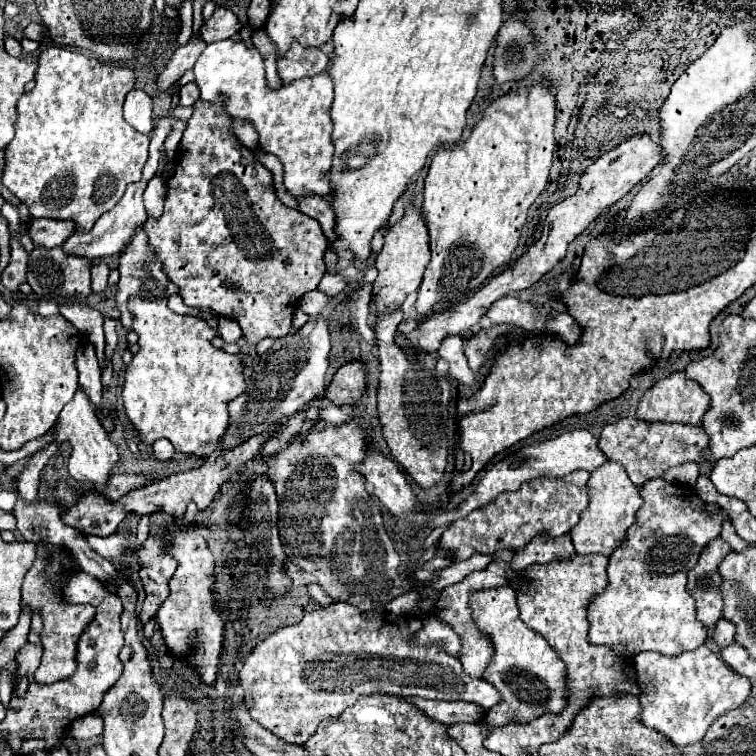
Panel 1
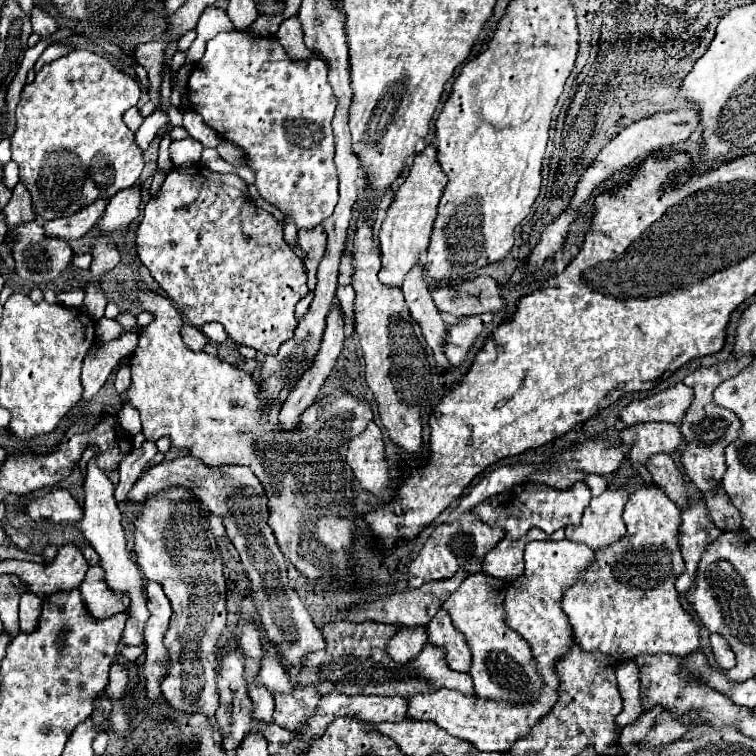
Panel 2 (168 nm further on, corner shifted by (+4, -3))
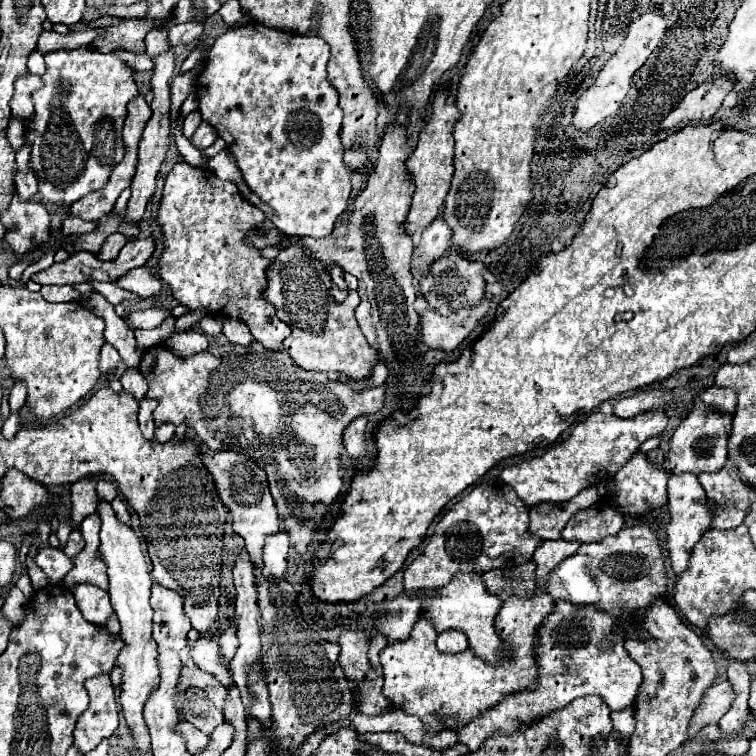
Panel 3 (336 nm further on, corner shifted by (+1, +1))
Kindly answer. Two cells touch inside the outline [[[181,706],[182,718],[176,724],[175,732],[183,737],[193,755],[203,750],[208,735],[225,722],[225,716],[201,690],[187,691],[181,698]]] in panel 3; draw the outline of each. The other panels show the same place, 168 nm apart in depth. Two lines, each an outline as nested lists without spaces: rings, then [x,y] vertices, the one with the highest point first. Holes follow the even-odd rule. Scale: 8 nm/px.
[[[189,690],[181,698],[181,717],[183,720],[187,720],[188,723],[196,726],[198,730],[204,732],[204,734],[210,735],[215,728],[222,725],[225,722],[225,716],[223,716],[222,709],[216,708],[216,705],[207,698],[206,693],[201,690]]]
[[[183,718],[176,724],[175,732],[186,741],[186,747],[192,755],[203,750],[207,744],[208,735],[188,723],[187,720],[183,720]]]

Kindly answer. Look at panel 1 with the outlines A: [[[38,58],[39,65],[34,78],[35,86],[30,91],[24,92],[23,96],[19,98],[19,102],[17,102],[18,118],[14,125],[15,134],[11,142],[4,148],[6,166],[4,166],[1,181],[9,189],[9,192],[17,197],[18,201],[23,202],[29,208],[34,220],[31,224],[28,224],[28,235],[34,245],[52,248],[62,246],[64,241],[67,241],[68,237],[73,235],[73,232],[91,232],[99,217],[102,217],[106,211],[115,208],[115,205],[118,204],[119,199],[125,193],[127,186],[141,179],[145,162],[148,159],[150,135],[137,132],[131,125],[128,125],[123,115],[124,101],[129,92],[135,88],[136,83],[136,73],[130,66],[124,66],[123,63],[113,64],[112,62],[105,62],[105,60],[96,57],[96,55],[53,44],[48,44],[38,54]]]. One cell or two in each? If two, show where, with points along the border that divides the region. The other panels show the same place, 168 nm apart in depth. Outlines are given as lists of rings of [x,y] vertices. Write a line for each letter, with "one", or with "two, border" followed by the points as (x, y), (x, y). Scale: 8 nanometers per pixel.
A: two, border (34, 218), (69, 219), (75, 225), (76, 231)

